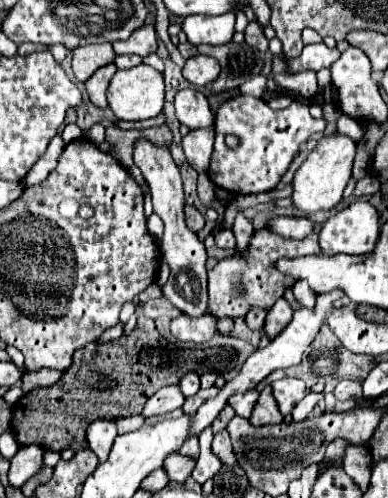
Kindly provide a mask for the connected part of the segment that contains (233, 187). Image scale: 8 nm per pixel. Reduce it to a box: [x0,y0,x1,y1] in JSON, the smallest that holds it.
[207,96,327,194]

